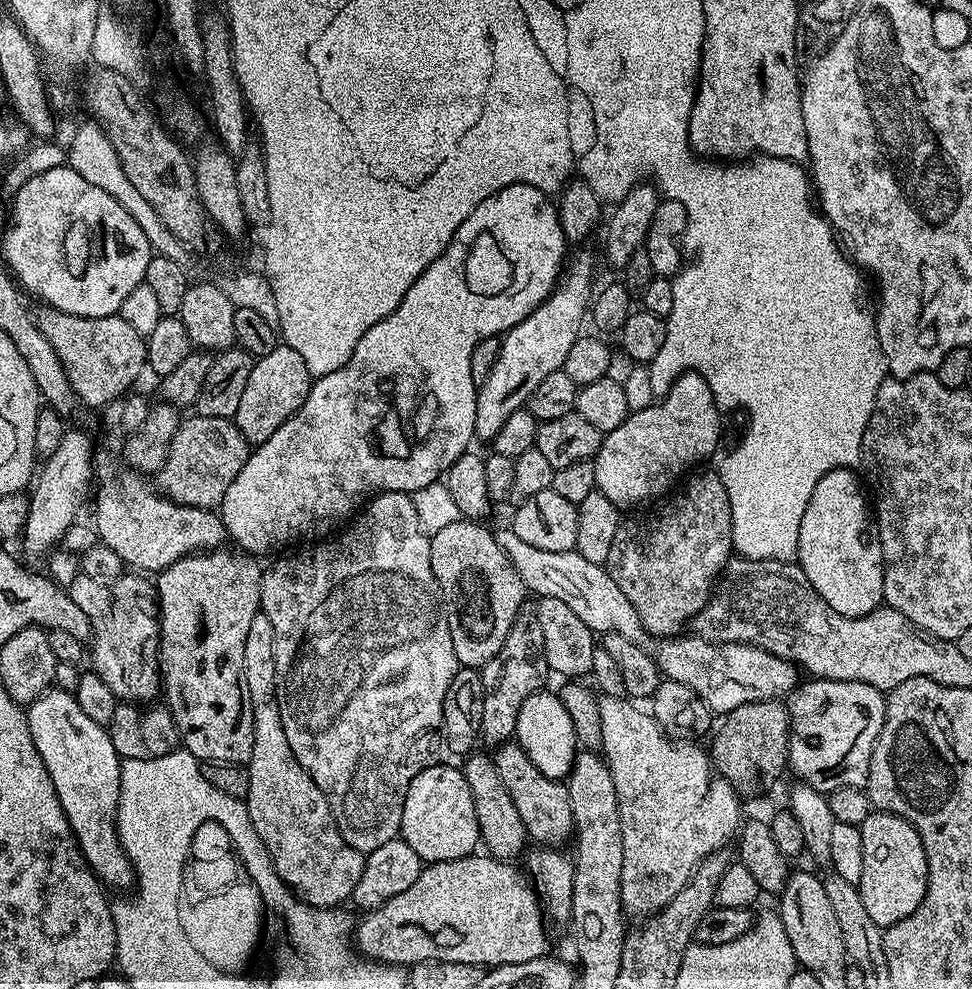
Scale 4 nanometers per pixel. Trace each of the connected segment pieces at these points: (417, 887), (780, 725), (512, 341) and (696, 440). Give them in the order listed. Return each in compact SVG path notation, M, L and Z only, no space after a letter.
M487 854L463 856L437 864L425 863L418 874L418 882L414 882L410 890L394 894L394 898L382 906L365 911L361 920L359 917L354 928L357 953L381 964L411 966L441 960L479 964L485 970L536 960L549 951L548 932L544 929L546 913L531 879L516 867L515 863L495 860Z
M780 700L743 704L727 713L725 720L728 721L721 728L719 725L711 737L710 759L715 775L725 776L737 793L745 794L759 790L760 776L772 784L786 772L790 721L787 707Z
M576 256L572 260L571 257L566 271L561 275L556 289L549 294L548 299L543 300L529 316L522 318L522 322L518 322L518 326L514 326L510 331L504 333L500 342L498 362L494 362L494 370L490 370L490 378L486 378L486 382L478 385L476 417L474 418L474 426L476 427L475 439L477 441L492 441L498 434L498 430L502 430L502 425L506 422L506 418L510 418L510 414L514 414L514 410L527 405L528 399L534 394L534 390L538 390L542 378L547 378L548 375L563 369L566 362L566 354L570 354L570 346L574 346L574 342L582 335L580 323L583 320L585 323L586 309L591 305L593 295L591 258L588 256Z
M683 372L672 383L672 389L659 402L652 403L656 404L650 405L649 408L640 408L637 412L635 409L622 422L622 426L618 426L618 430L607 433L601 439L600 448L592 460L596 491L606 494L606 498L610 498L610 502L614 502L614 506L621 510L632 508L635 504L644 504L655 496L663 497L663 492L676 479L679 481L689 470L700 466L695 464L702 463L720 444L722 412L716 407L714 394L710 394L710 386L706 386L698 373Z

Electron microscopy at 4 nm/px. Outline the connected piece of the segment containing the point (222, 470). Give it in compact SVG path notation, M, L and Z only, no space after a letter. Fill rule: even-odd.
M192 414L189 420L184 418L179 421L177 432L170 442L169 452L159 471L155 473L154 479L160 483L159 491L174 503L216 510L219 509L226 490L230 490L230 482L234 482L234 478L238 478L238 470L242 470L242 466L246 466L249 451L248 439L240 433L238 426L231 419Z

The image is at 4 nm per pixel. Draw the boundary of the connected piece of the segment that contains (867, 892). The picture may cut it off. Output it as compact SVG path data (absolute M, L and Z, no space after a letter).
M873 810L859 827L862 834L862 878L858 885L862 902L880 928L910 918L928 889L928 863L922 838L910 822L889 812Z

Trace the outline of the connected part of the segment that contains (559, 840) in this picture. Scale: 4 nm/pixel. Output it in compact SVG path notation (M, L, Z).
M515 742L499 745L492 756L494 766L510 798L514 798L514 806L522 817L522 826L526 826L529 841L540 846L559 849L574 836L574 814L570 810L570 794L564 780L551 780L530 762L530 758Z

